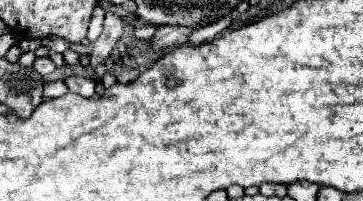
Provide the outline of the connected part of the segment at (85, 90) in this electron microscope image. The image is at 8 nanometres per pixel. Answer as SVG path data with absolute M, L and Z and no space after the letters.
M67 77L65 79L69 91L75 91L77 95L83 97L91 97L95 93L95 81L93 79L85 79L85 77Z

